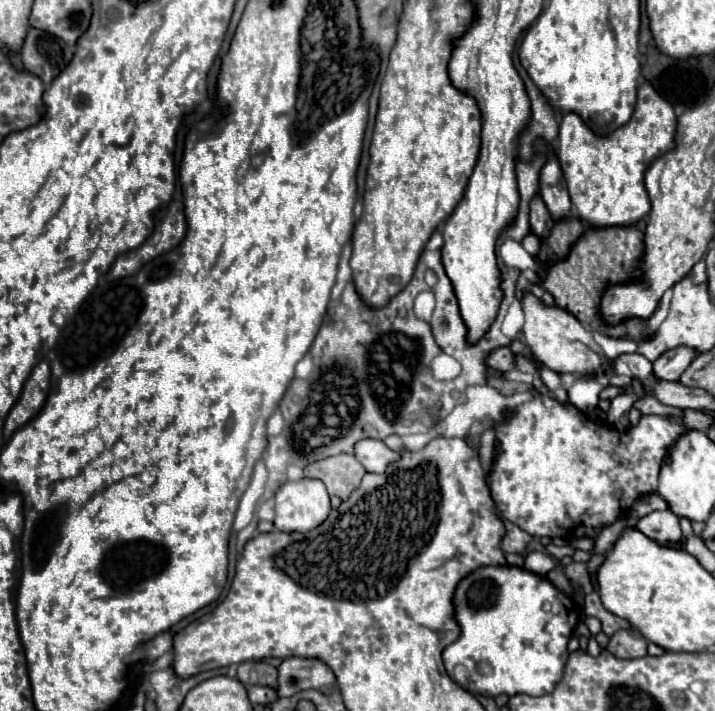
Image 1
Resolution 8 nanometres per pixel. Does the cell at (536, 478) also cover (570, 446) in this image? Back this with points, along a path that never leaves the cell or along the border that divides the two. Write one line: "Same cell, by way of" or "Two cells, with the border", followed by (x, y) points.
Same cell, by way of (555, 458)

